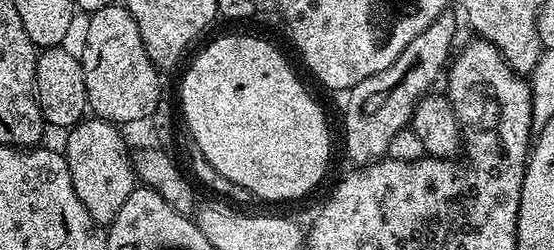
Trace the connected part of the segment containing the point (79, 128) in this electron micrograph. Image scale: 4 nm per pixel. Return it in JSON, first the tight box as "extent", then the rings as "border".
{"extent":[64,116,136,228],"border":[[[90,116],[69,127],[67,134],[70,135],[67,136],[66,147],[64,147],[68,172],[72,176],[72,188],[76,188],[76,196],[80,196],[80,204],[88,208],[88,216],[92,216],[92,220],[103,228],[109,227],[110,222],[116,220],[116,212],[120,212],[124,200],[128,200],[136,185],[132,154],[131,151],[126,151],[126,142],[118,130],[121,129],[115,123]]]}

